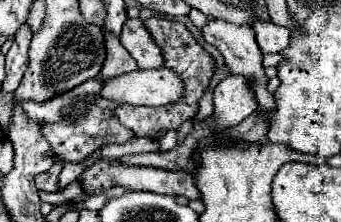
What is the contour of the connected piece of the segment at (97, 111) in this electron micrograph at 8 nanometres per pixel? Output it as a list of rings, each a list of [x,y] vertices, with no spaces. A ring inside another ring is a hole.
[[[95,78],[87,84],[81,84],[79,88],[73,88],[63,96],[55,96],[55,100],[49,100],[47,104],[21,104],[21,108],[27,108],[29,116],[35,116],[35,120],[43,124],[43,136],[47,138],[59,160],[79,162],[93,154],[107,140],[111,140],[111,144],[123,144],[129,138],[133,138],[133,132],[121,128],[121,124],[111,116],[111,112],[119,104],[103,100],[103,96],[99,96],[99,88],[101,82]]]

